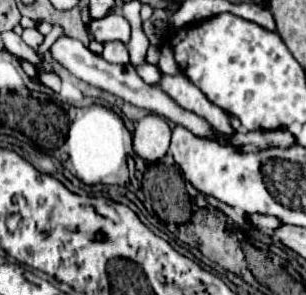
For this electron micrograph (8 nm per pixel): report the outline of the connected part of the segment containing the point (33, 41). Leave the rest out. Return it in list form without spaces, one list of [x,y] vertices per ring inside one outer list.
[[[26,28],[26,30],[24,30],[24,34],[22,34],[22,40],[24,40],[30,48],[34,48],[34,50],[36,50],[36,48],[44,42],[44,36],[42,36],[36,28]]]

